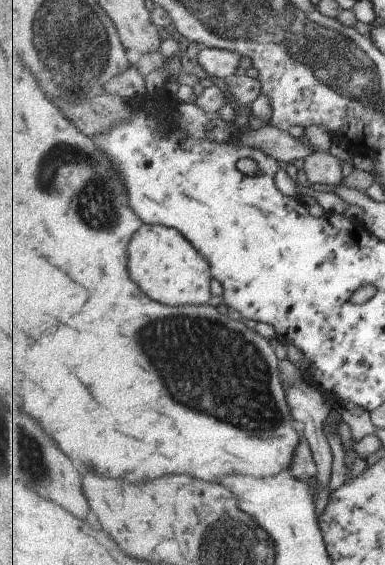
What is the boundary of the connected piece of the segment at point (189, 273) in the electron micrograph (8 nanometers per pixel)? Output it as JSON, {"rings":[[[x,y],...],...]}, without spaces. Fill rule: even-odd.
{"rings":[[[143,225],[143,233],[135,237],[131,243],[131,273],[135,273],[135,281],[143,285],[145,293],[155,297],[157,301],[171,303],[171,305],[203,305],[211,301],[211,281],[214,274],[212,273],[210,261],[197,251],[198,246],[191,243],[179,229],[165,227],[165,225]]]}

